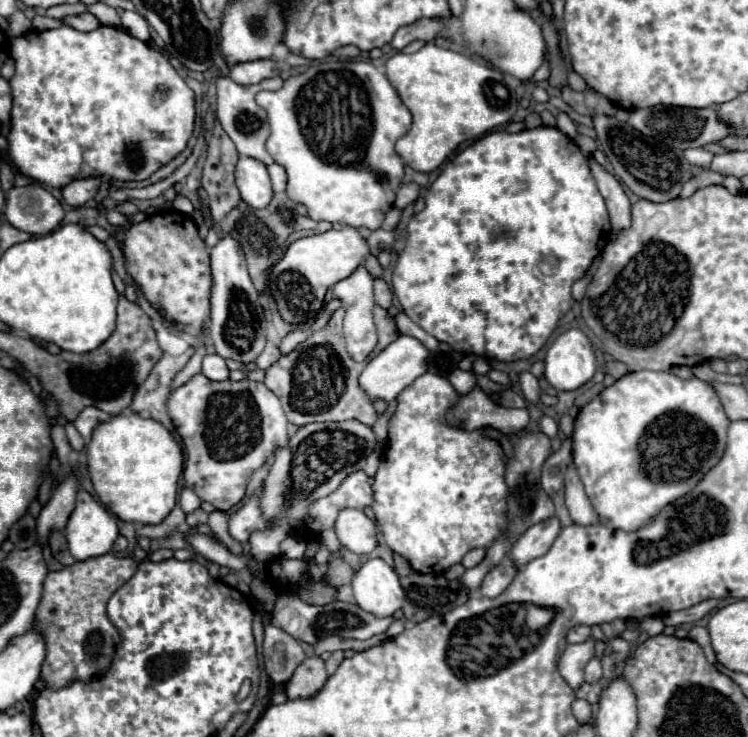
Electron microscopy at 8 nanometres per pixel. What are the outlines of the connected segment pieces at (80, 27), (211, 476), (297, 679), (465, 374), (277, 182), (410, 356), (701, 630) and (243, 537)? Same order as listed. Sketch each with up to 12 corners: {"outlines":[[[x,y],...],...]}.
{"outlines":[[[91,13],[67,17],[63,23],[77,31],[93,31],[101,25]],[[263,383],[169,395],[185,487],[219,511],[289,441]],[[319,655],[307,657],[285,685],[289,699],[307,699],[327,681]],[[455,369],[449,383],[459,395],[469,393],[477,383],[469,371]],[[281,165],[267,167],[273,191],[285,191],[287,173]],[[399,335],[361,373],[371,399],[393,401],[427,371],[427,347]],[[693,627],[689,639],[697,641],[711,663],[715,653],[711,649],[709,631],[705,627]],[[263,485],[231,515],[229,533],[245,543],[269,527],[261,513]]]}

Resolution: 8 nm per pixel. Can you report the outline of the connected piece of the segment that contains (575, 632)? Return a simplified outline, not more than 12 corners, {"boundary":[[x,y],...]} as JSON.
{"boundary":[[573,627],[567,635],[569,643],[581,643],[591,637],[591,627]]}

